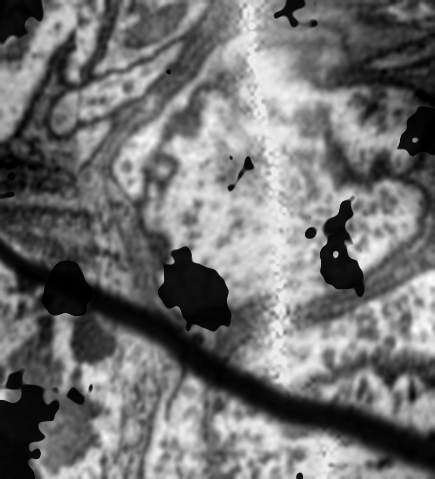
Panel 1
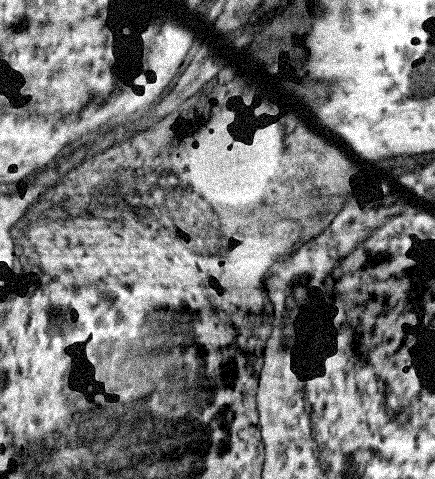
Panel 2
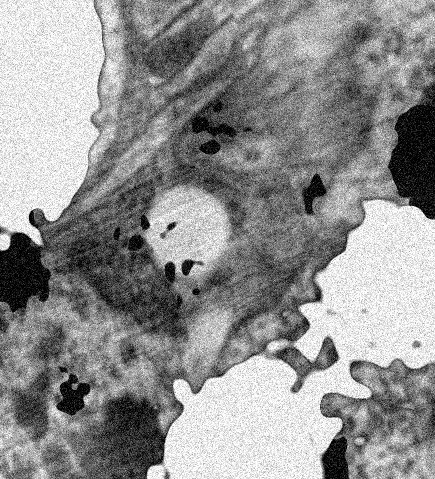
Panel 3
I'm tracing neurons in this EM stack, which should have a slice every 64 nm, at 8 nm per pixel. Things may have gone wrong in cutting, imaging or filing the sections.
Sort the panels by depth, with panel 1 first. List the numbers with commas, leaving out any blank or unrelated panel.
1, 3, 2

